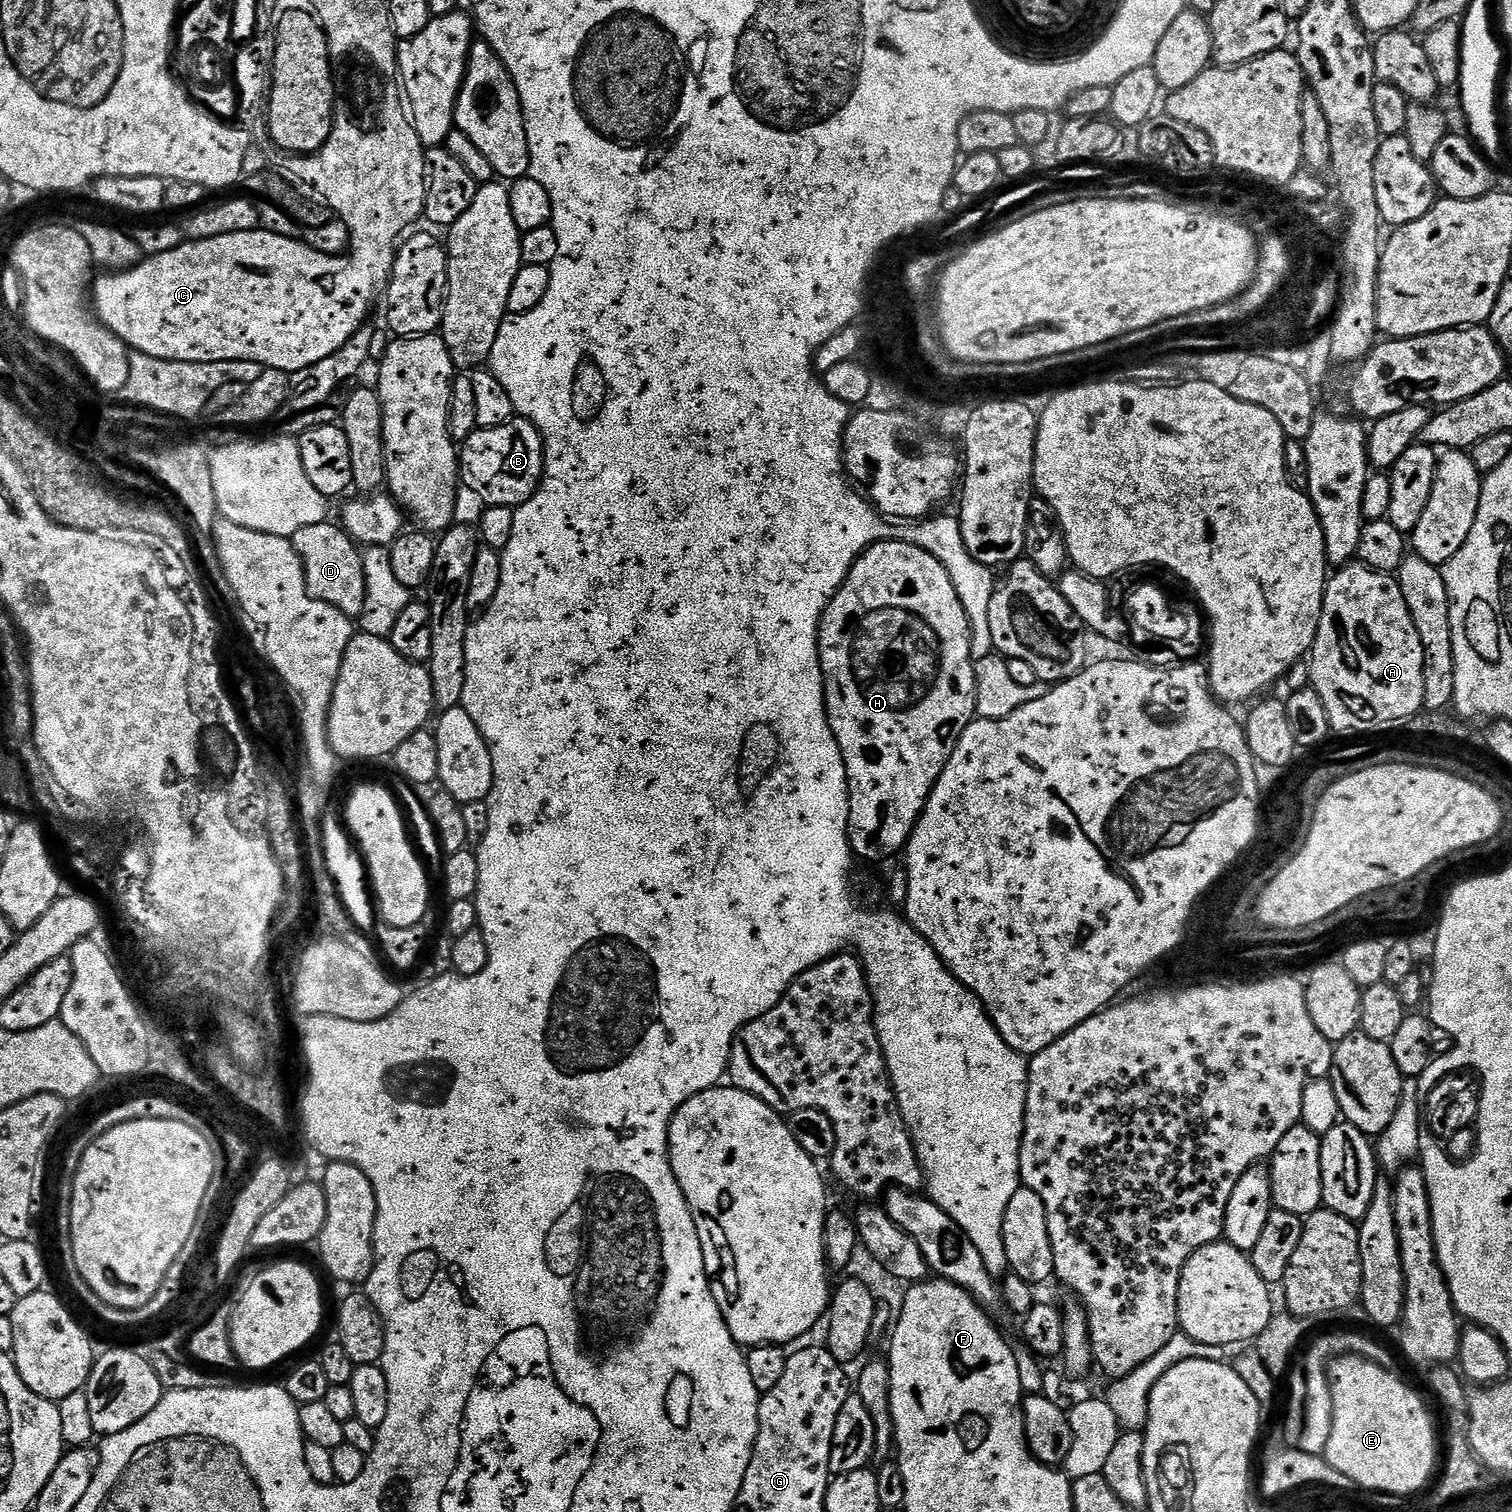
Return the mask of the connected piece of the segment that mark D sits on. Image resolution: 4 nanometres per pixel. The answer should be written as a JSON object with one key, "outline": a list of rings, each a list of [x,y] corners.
{"outline":[[[325,522],[306,526],[290,537],[296,553],[304,563],[306,586],[315,600],[326,602],[342,614],[359,618],[366,606],[366,573],[363,569],[361,549],[339,523]]]}

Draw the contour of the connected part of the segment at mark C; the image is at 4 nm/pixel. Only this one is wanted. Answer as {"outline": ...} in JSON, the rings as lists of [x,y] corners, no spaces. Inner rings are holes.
{"outline":[[[239,232],[222,234],[218,238],[188,240],[174,250],[166,250],[166,254],[149,256],[117,272],[105,271],[105,276],[97,275],[91,281],[90,304],[95,319],[127,344],[133,353],[141,352],[150,358],[170,362],[205,364],[245,360],[291,374],[314,366],[314,362],[322,362],[322,358],[330,358],[330,354],[342,350],[342,346],[365,327],[367,320],[364,319],[371,314],[372,303],[379,296],[381,299],[387,289],[401,240],[401,236],[392,236],[392,240],[376,240],[376,236],[368,236],[368,240],[350,240],[345,255],[328,260],[328,300],[324,300],[324,296],[304,296],[304,292],[308,292],[304,272],[300,272],[300,280],[280,280],[280,256],[284,256],[284,248],[288,248],[292,260],[296,260],[296,256],[300,256],[300,260],[312,260],[318,250],[303,240],[286,238],[282,234],[244,236]]]}

